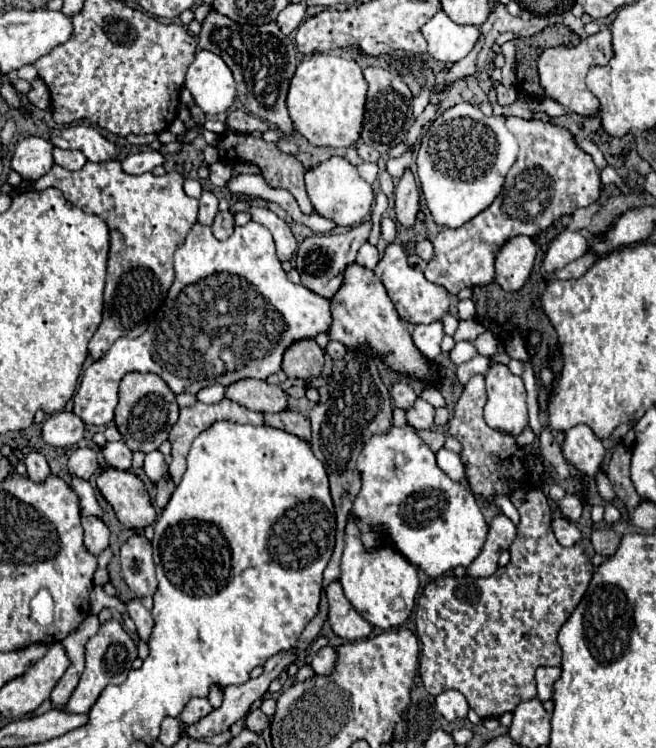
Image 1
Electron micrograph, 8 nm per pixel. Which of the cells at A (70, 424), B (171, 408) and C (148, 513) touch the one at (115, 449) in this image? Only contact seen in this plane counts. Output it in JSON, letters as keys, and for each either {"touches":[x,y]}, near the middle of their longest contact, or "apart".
{"A":"apart","B":{"touches":[126,445]},"C":{"touches":[119,469]}}

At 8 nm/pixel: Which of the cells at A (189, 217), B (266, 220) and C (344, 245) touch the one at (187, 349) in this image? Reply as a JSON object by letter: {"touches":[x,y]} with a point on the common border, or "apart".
{"A":{"touches":[163,302]},"B":{"touches":[271,235]},"C":{"touches":[314,291]}}

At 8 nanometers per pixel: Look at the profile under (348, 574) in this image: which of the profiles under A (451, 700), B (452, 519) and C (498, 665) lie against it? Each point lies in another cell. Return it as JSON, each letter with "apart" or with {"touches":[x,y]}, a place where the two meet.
{"A":"apart","B":{"touches":[381,542]},"C":{"touches":[417,598]}}

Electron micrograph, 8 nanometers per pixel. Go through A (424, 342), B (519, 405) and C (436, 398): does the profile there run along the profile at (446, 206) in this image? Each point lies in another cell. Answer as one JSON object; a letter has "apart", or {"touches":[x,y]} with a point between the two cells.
{"A":"apart","B":"apart","C":"apart"}

